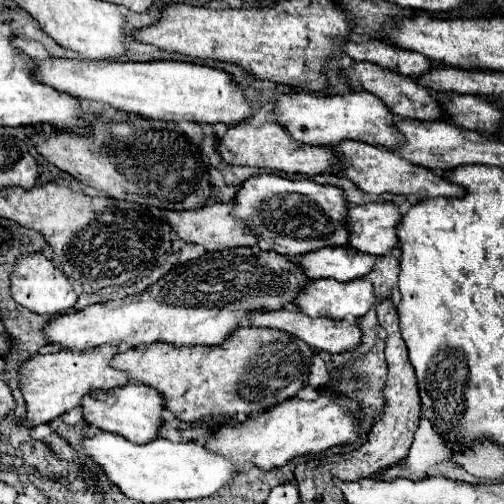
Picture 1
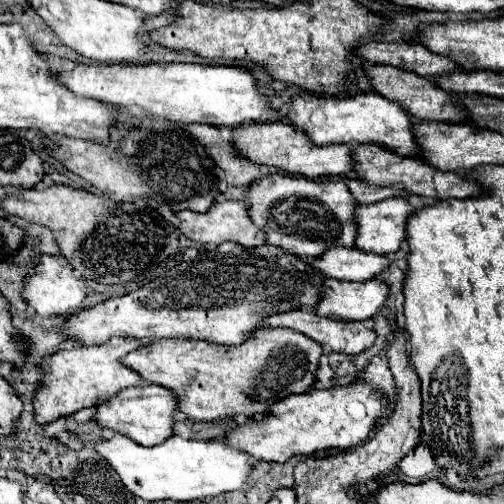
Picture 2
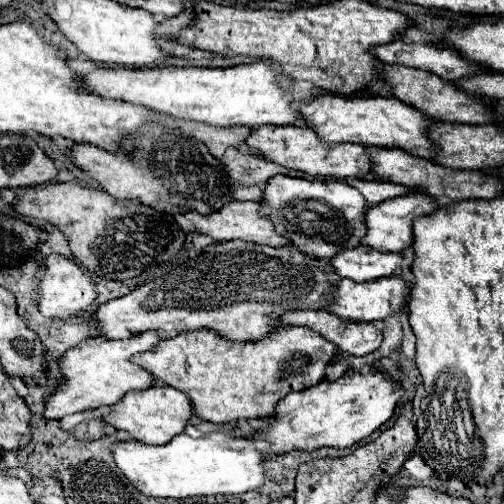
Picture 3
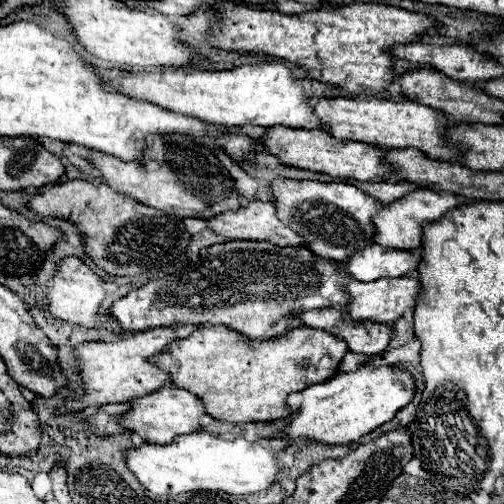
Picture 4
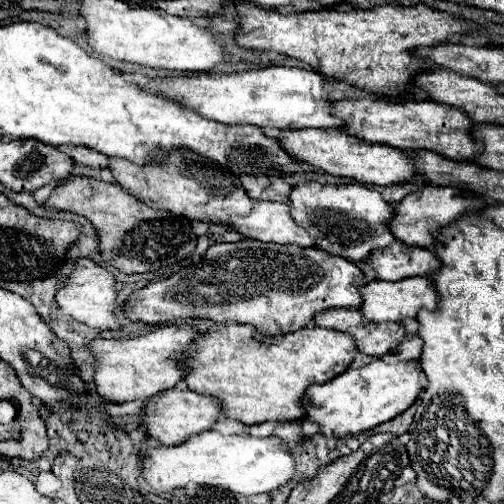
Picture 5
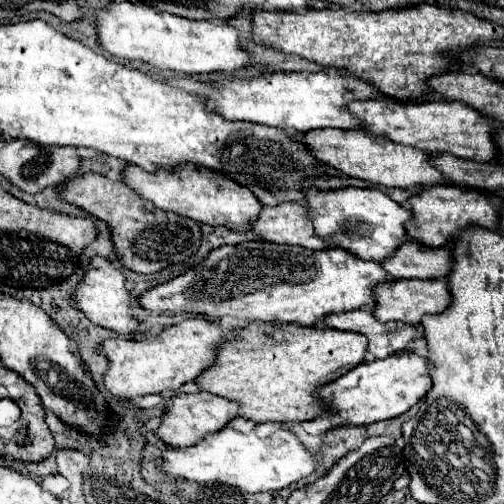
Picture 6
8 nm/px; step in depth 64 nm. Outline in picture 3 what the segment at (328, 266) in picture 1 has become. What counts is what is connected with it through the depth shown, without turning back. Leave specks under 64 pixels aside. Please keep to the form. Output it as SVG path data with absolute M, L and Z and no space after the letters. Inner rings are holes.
M366 246L344 250L332 256L330 260L330 266L338 276L356 282L368 282L368 280L392 276L400 264L402 264L402 254L386 254Z

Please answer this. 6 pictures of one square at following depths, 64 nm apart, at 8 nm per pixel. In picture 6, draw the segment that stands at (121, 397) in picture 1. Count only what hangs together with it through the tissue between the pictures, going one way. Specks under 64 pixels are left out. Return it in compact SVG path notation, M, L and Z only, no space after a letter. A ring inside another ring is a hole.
M176 392L164 406L162 422L156 430L156 436L168 446L186 448L186 446L192 446L192 444L200 442L202 438L206 438L206 434L218 432L222 426L226 426L226 422L230 422L236 416L238 416L238 404L236 402L230 402L226 398L214 396L208 392L194 392L194 394Z

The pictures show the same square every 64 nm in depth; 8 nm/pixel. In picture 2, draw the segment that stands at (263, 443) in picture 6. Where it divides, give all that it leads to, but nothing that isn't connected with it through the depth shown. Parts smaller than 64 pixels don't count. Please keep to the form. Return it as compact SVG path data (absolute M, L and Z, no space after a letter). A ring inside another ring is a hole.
M112 434L108 438L98 440L96 444L96 452L116 470L116 474L120 476L120 482L124 484L126 490L130 490L134 496L140 496L142 500L148 502L156 502L156 500L202 500L202 498L212 498L230 490L242 490L248 476L250 476L250 456L244 452L238 452L236 448L226 446L220 440L190 440L190 438L180 438L180 436L172 436L168 438L164 444L156 444L156 446L140 446L134 440L122 436L122 434Z

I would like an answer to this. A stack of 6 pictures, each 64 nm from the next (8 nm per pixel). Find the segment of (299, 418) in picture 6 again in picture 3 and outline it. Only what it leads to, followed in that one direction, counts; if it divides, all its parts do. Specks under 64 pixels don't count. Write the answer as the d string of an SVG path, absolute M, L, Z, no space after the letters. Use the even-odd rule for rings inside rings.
M276 328L276 332L270 332L264 336L264 340L258 342L228 342L216 336L210 330L194 330L194 332L182 332L174 338L160 340L160 344L148 352L142 352L140 356L132 356L134 364L140 364L146 372L150 372L158 382L172 386L180 392L184 392L192 400L192 414L214 424L230 422L230 420L248 420L248 418L270 418L276 410L278 400L282 400L288 392L300 392L310 386L316 386L324 380L324 368L330 364L330 360L336 354L336 346L322 338L320 334L308 330L308 328Z

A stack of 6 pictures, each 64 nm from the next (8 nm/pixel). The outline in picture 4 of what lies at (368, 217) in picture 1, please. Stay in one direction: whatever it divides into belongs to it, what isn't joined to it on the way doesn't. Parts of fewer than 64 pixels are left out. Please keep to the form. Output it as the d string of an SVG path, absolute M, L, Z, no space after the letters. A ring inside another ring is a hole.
M418 188L414 192L410 192L404 198L394 200L392 204L384 204L374 220L374 228L376 228L376 236L374 236L374 244L380 244L384 248L400 248L400 250L410 250L410 248L420 248L422 242L422 224L424 222L432 222L438 220L440 216L444 216L446 212L450 212L452 208L458 206L458 198L454 194L446 194L446 192L432 192L428 188Z

